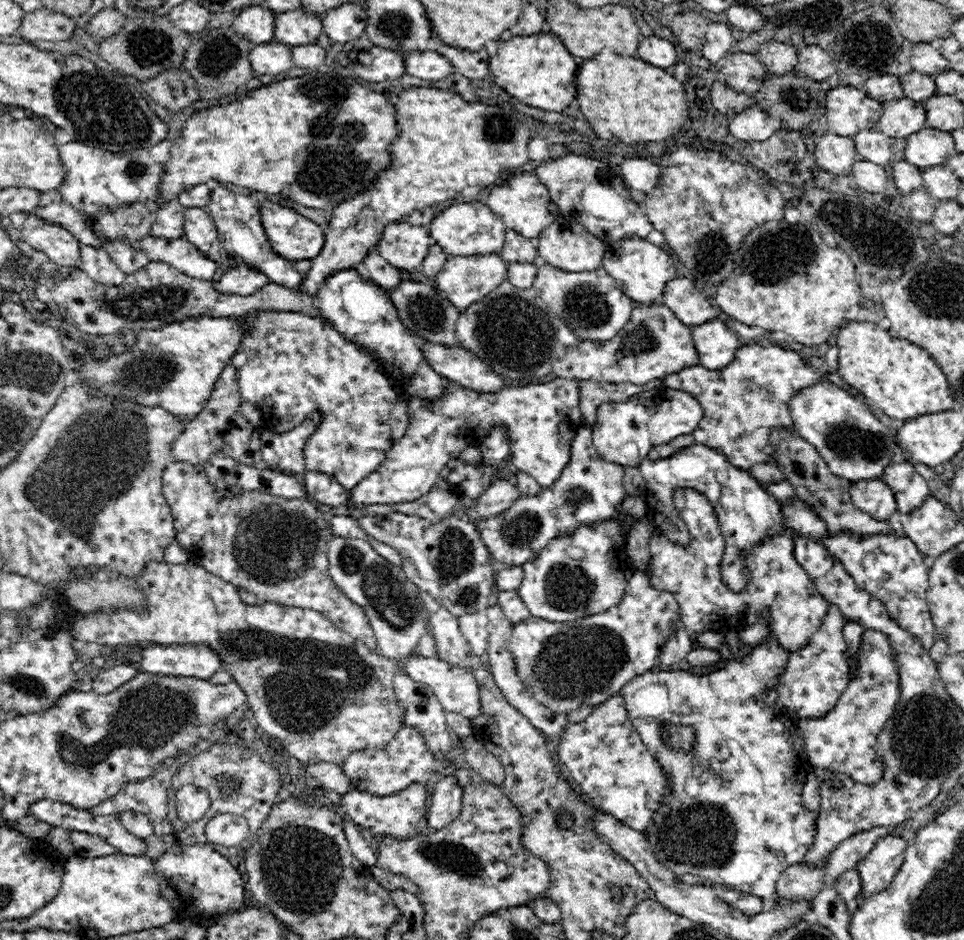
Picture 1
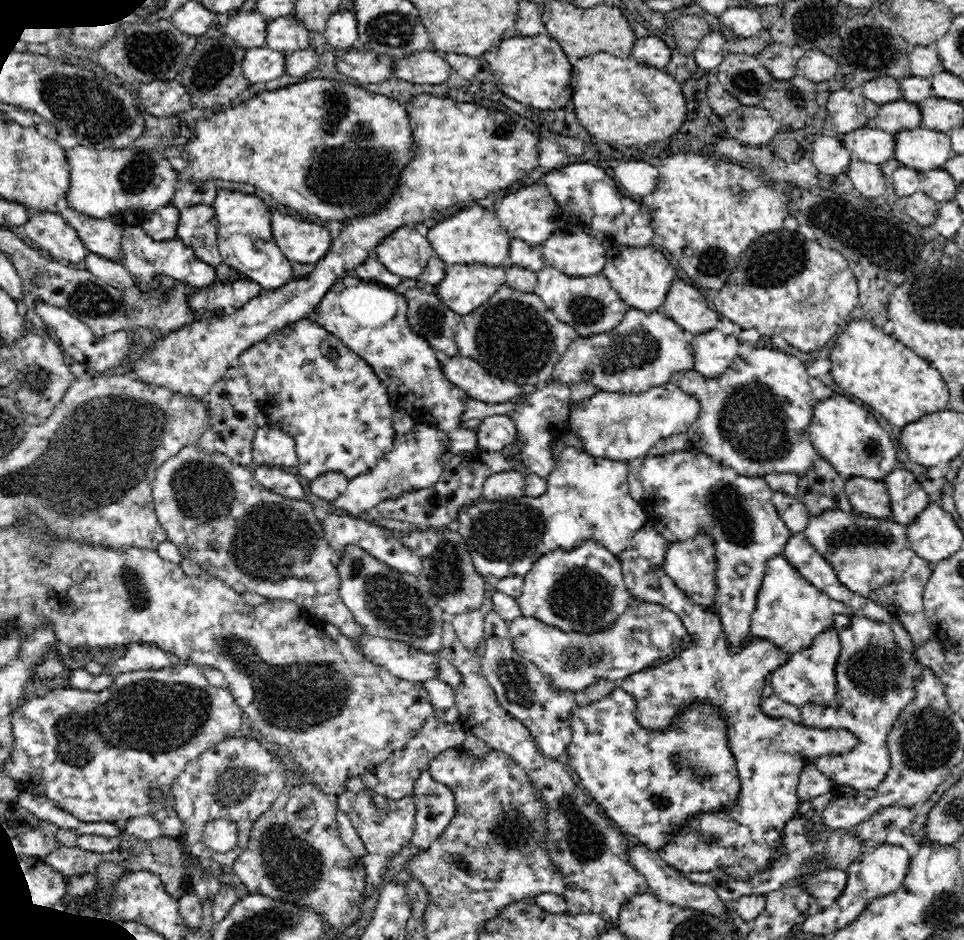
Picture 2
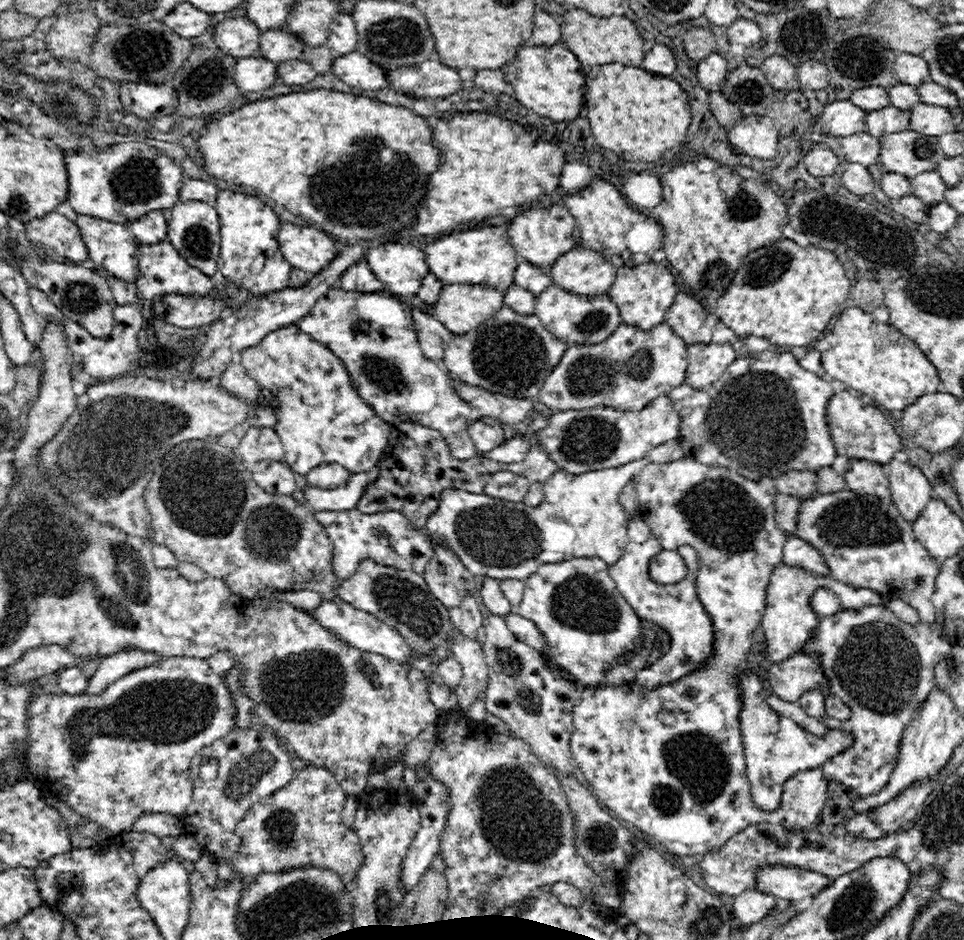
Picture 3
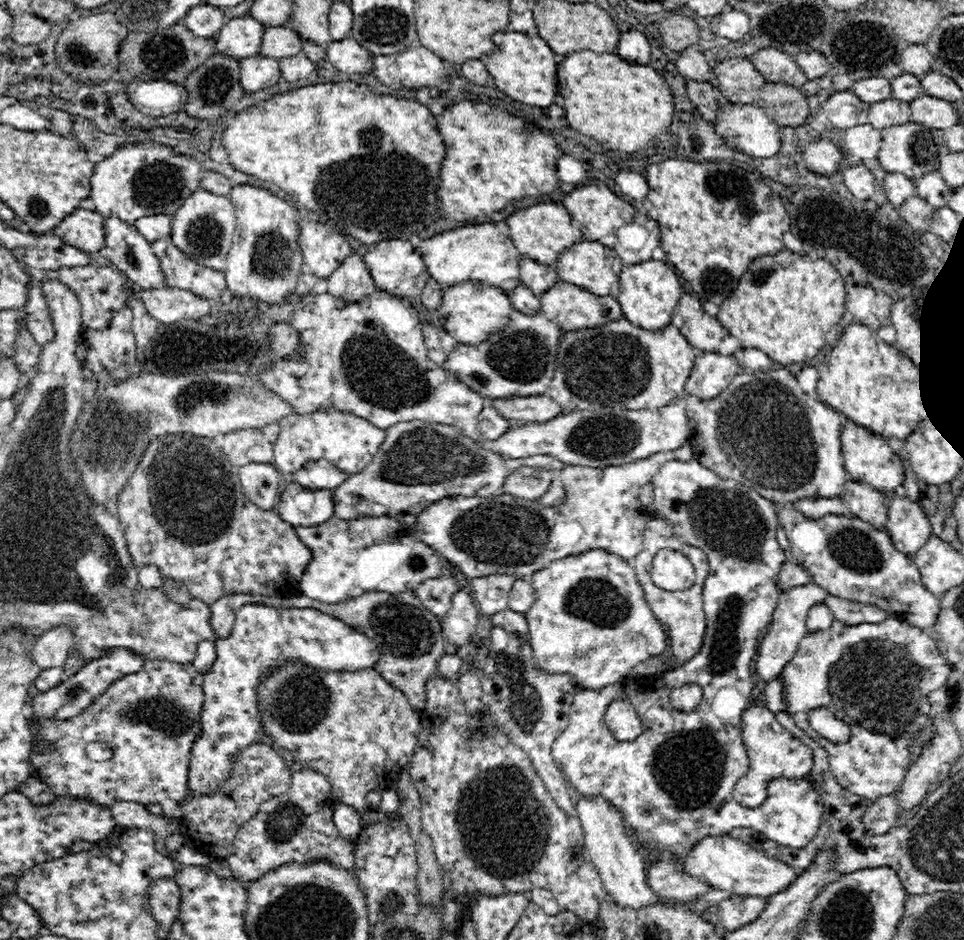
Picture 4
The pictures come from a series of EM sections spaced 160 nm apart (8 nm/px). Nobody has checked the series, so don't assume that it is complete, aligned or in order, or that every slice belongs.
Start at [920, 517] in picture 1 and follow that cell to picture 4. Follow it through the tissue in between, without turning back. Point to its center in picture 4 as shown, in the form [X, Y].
[942, 567]

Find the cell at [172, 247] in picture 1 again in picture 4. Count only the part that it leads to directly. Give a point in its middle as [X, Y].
[181, 273]

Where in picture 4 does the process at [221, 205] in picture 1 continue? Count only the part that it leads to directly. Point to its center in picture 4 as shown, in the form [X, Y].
[264, 263]

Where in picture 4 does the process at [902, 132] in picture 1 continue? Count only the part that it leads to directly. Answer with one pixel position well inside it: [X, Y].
[888, 114]

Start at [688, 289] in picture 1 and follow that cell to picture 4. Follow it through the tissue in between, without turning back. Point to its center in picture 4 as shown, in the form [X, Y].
[704, 333]

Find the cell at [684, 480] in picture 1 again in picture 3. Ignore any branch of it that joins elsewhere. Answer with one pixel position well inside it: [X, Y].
[686, 786]

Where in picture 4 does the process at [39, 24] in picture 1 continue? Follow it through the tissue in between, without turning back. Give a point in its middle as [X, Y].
[28, 29]

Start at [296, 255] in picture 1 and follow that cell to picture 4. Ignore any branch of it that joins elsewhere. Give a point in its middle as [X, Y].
[323, 252]

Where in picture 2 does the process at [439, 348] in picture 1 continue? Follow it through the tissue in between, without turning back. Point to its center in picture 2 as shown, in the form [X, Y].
[469, 374]

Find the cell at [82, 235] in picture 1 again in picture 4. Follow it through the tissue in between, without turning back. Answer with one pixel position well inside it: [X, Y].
[129, 252]

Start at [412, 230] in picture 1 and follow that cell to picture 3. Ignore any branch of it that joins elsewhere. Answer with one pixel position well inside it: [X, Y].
[400, 265]

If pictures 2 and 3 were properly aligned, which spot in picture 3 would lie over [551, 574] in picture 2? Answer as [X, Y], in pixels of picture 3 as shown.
[548, 575]

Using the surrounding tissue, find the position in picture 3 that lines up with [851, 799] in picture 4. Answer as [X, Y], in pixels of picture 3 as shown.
[857, 795]

